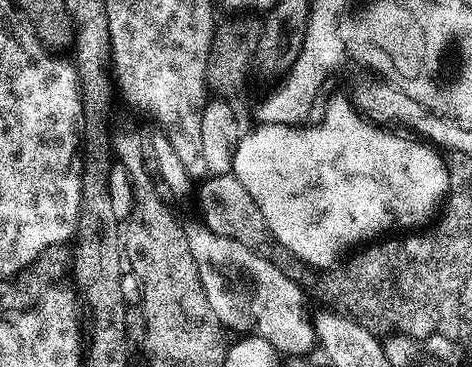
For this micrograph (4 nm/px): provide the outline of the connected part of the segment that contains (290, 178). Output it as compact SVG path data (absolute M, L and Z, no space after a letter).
M348 96L331 98L325 105L321 121L314 125L261 124L240 138L234 151L232 172L239 183L247 187L251 199L259 203L259 211L263 211L272 240L318 271L338 264L354 247L388 234L393 231L388 229L396 225L402 225L405 231L416 230L413 229L416 225L428 226L429 216L436 211L437 204L439 209L450 192L446 158L441 158L432 144L416 136L392 133L389 130L392 128L364 116Z

